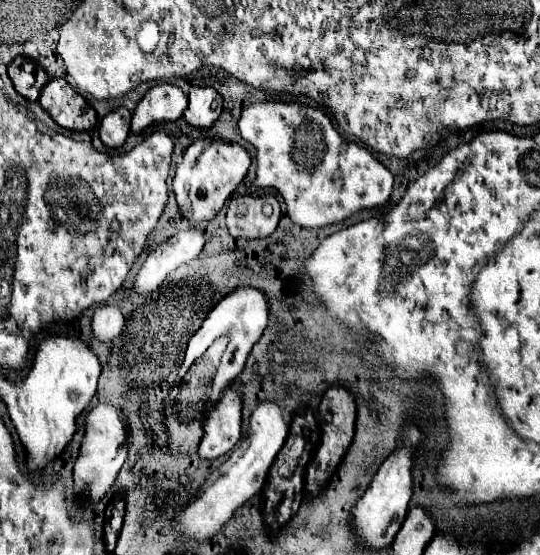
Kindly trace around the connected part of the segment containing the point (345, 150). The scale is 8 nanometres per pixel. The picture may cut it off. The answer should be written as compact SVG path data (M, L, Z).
M259 101L241 111L239 131L257 149L257 187L277 189L287 203L287 215L301 227L343 221L359 209L383 205L391 195L391 171L363 145L345 141L319 107Z

